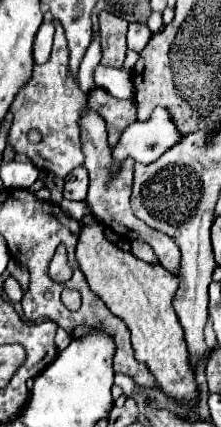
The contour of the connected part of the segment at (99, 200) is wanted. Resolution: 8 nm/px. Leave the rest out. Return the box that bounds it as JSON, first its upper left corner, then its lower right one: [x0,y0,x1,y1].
[81,111,181,273]

